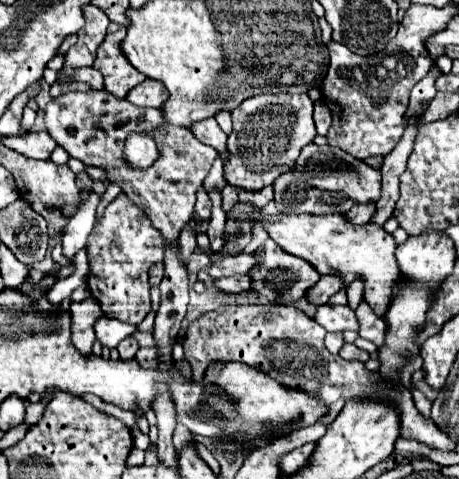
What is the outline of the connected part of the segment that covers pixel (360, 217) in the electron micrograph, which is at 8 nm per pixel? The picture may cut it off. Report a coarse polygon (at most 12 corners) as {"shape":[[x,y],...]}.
{"shape":[[356,204],[346,212],[350,226],[362,226],[374,214],[374,204]]}

